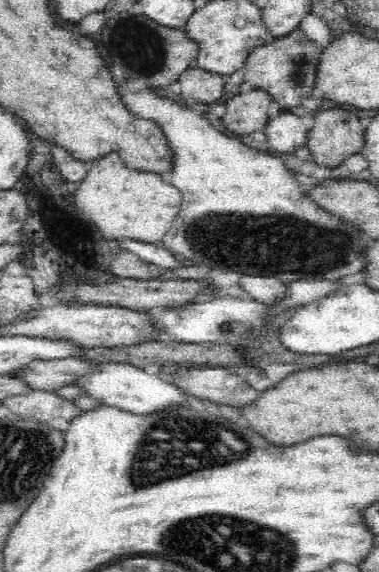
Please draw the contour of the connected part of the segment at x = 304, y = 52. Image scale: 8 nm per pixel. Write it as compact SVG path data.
M297 28L283 38L265 43L248 54L244 66L244 80L253 89L267 91L271 100L279 104L281 110L289 111L299 107L304 97L310 96L316 87L316 68L323 49L307 38L307 35Z

